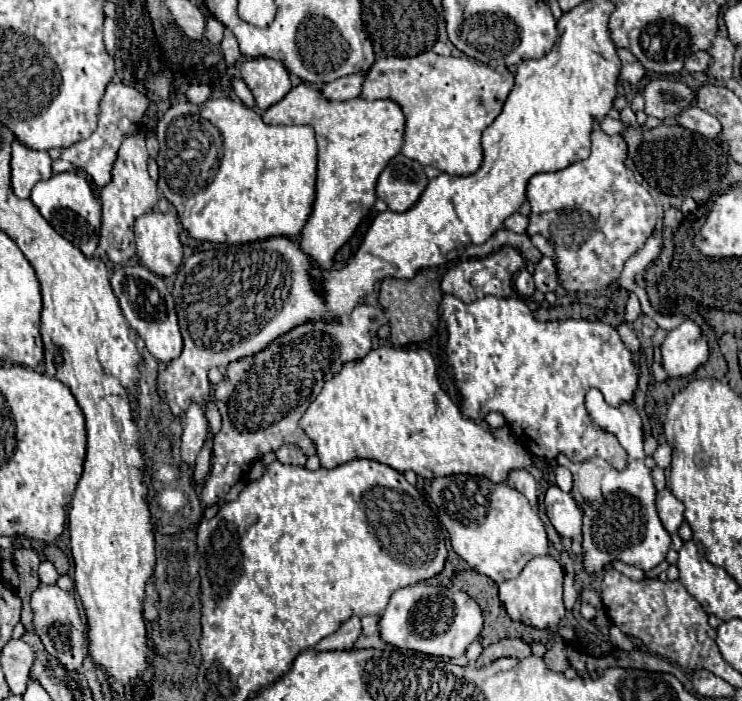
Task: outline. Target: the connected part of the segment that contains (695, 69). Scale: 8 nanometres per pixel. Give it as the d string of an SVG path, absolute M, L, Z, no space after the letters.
M697 51L695 55L691 55L687 61L685 61L685 69L689 73L705 73L711 65L711 57L707 51Z

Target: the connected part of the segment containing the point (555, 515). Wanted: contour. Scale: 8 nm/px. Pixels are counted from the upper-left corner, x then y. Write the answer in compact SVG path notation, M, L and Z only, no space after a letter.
M551 485L545 493L545 511L551 525L557 529L561 537L579 539L581 537L581 509L573 501L573 497L561 491L557 485Z

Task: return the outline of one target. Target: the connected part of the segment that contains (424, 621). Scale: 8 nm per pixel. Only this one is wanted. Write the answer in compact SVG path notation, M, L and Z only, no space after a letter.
M425 583L397 589L379 617L379 635L385 643L399 649L449 659L461 657L467 645L479 637L481 629L483 629L481 609L465 591Z

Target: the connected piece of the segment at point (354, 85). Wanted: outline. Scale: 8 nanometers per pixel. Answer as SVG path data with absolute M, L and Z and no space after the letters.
M359 71L359 73L353 73L353 75L345 75L341 79L335 79L327 85L323 85L323 93L325 97L329 99L337 99L337 101L347 101L347 99L353 99L361 93L361 85L365 81L365 75L367 71Z

